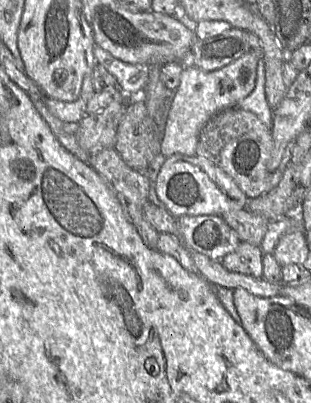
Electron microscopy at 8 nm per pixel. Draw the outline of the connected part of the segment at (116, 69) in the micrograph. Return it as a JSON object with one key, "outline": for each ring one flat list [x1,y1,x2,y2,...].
{"outline":[[99,46,94,47,93,54,96,62,116,78,119,89,129,100,134,100,144,92,150,73,148,64,123,62]]}

